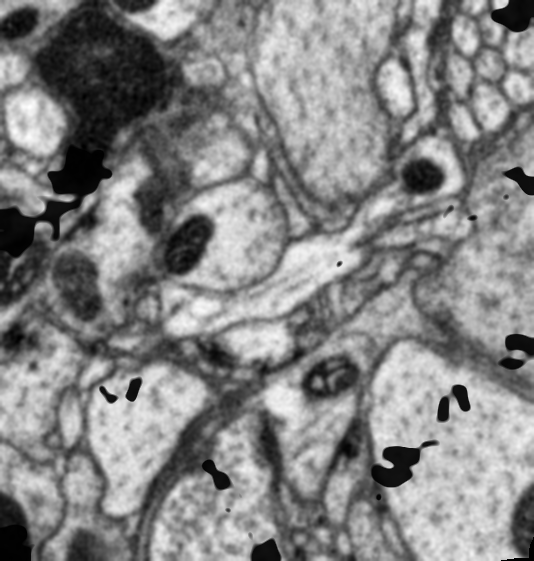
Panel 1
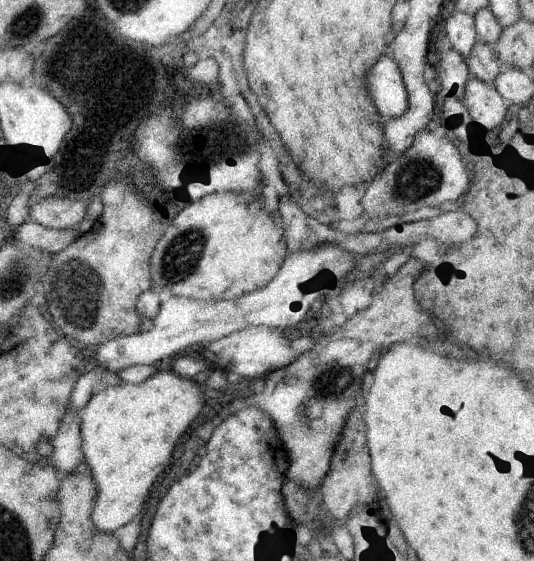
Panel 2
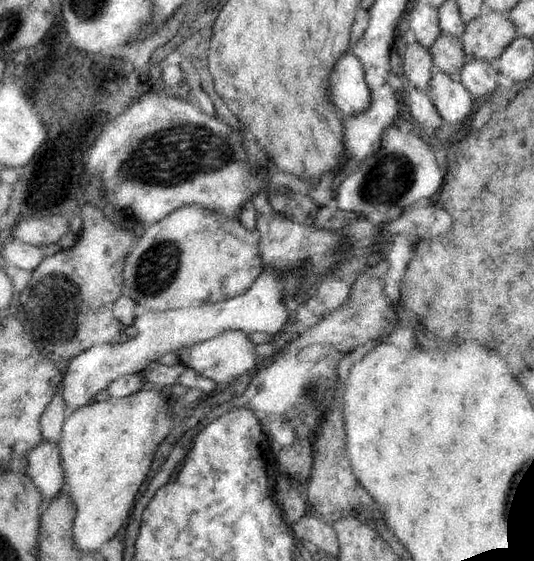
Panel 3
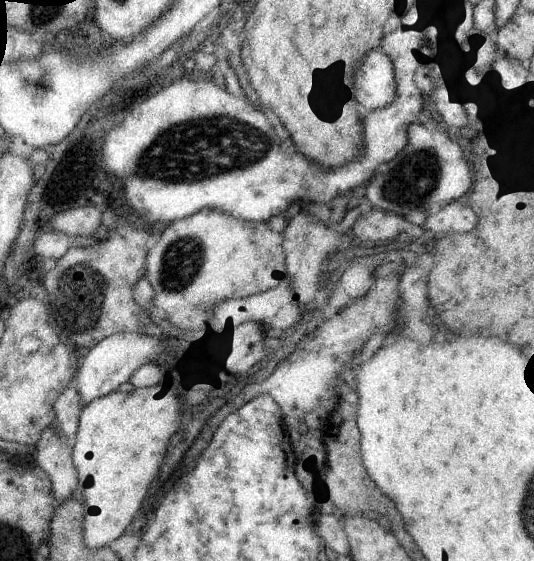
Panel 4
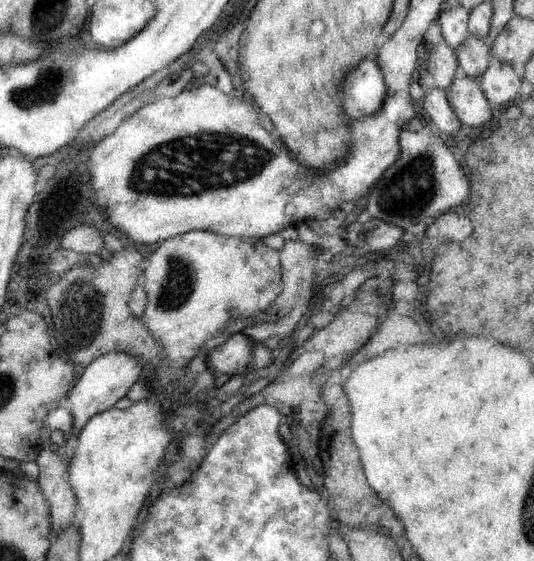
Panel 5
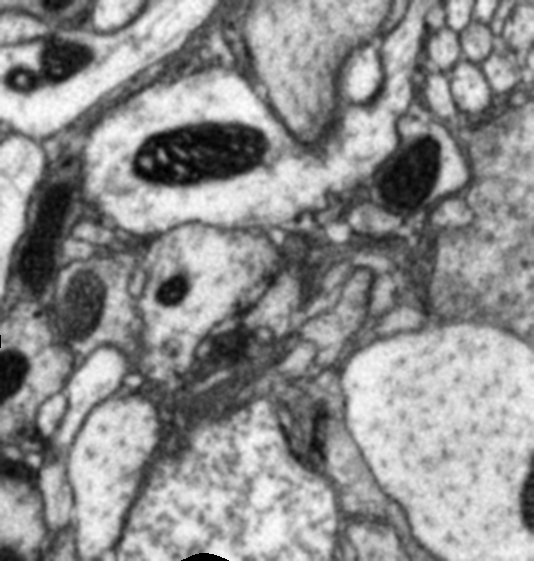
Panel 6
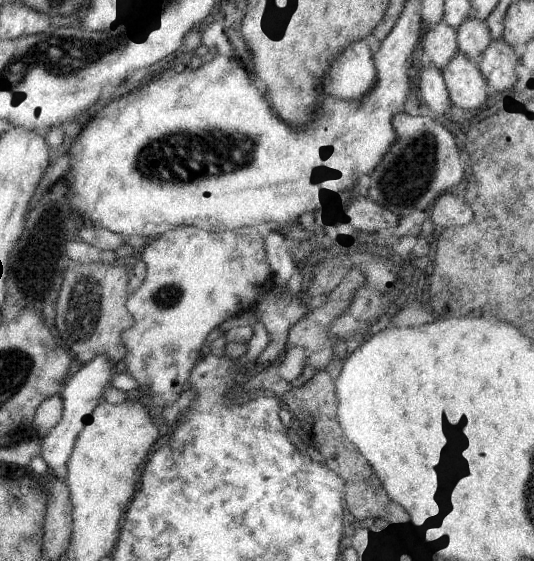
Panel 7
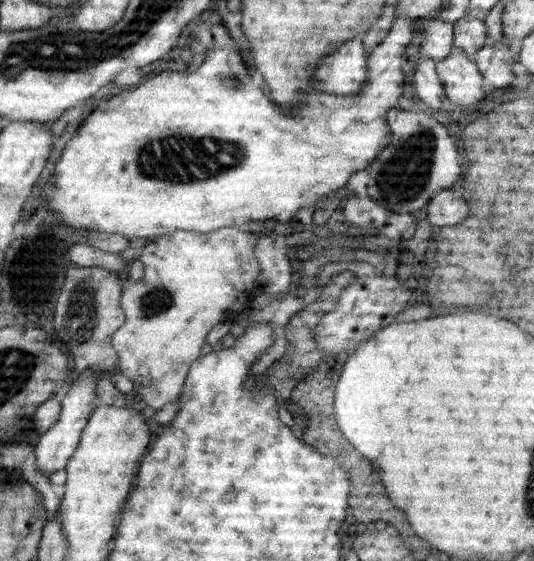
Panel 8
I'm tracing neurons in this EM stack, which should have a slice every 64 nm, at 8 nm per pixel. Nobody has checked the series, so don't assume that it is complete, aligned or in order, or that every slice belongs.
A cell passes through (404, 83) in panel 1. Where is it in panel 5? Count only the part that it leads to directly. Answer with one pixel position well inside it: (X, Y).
(363, 92)

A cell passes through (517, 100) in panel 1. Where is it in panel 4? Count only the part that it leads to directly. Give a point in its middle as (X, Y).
(507, 77)

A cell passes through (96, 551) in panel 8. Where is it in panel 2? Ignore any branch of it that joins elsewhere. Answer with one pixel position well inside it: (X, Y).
(127, 431)

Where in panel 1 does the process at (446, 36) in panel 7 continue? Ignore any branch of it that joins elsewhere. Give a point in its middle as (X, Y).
(458, 72)

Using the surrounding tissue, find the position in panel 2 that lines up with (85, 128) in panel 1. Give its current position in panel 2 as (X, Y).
(83, 134)

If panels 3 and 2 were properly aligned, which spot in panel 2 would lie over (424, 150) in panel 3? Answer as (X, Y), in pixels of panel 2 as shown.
(453, 151)

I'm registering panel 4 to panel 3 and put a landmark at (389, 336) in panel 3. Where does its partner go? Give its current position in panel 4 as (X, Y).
(411, 336)

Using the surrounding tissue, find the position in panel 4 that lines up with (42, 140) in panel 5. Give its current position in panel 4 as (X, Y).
(45, 126)

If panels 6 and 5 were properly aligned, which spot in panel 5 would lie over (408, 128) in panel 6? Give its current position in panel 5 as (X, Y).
(405, 139)

